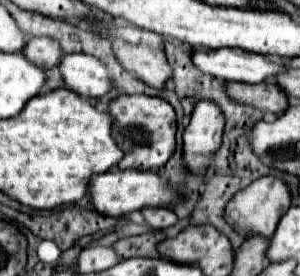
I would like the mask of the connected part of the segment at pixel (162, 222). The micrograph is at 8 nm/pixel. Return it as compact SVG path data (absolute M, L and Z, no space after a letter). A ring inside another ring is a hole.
M146 207L146 209L142 209L142 213L144 213L146 223L148 223L152 229L166 229L166 227L172 227L172 225L178 223L178 215L176 215L172 209Z

